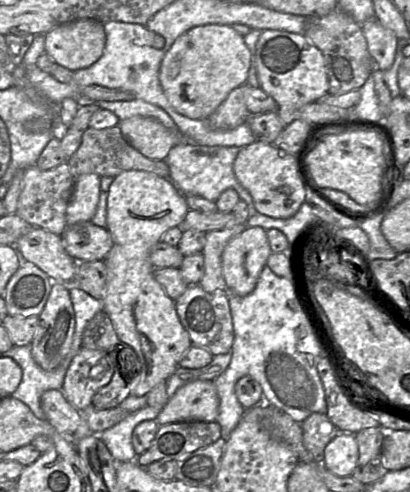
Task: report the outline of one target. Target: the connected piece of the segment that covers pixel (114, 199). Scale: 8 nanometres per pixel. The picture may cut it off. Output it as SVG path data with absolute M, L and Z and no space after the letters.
M124 171L114 178L108 192L106 229L113 238L113 246L103 260L107 268L107 284L102 305L117 337L134 349L141 363L140 380L132 390L133 396L146 396L157 384L167 381L179 367L183 355L192 346L189 333L177 315L175 301L167 296L163 287L154 279L155 268L149 258L151 248L161 241L167 230L183 222L188 210L185 196L172 181L151 172Z

